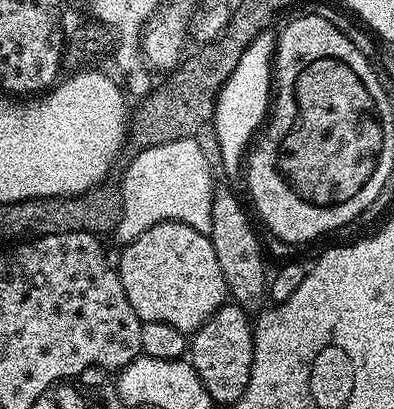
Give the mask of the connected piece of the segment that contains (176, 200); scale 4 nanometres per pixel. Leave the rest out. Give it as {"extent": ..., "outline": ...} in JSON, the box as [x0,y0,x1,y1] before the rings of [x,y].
{"extent":[115,139,212,243],"outline":[[[195,139],[175,140],[173,144],[159,144],[135,153],[136,157],[124,172],[124,185],[118,192],[118,200],[124,205],[118,208],[120,222],[115,237],[128,243],[150,228],[167,220],[192,226],[199,233],[209,235],[211,230],[212,164],[208,156],[196,145]]]}

